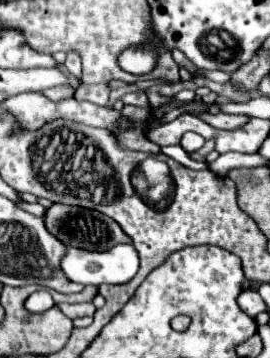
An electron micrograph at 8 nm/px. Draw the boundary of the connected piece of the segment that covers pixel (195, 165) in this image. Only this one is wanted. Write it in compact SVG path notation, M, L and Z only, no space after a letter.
M180 145L163 146L161 148L161 152L179 162L180 164L183 164L187 168L193 170L206 170L208 168L206 162L195 162L193 159L191 159Z

